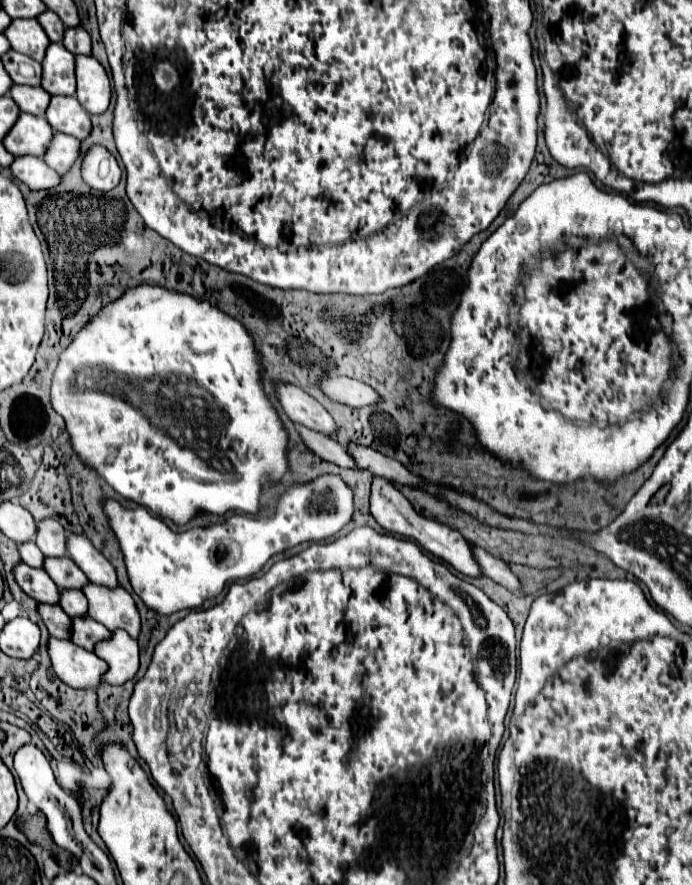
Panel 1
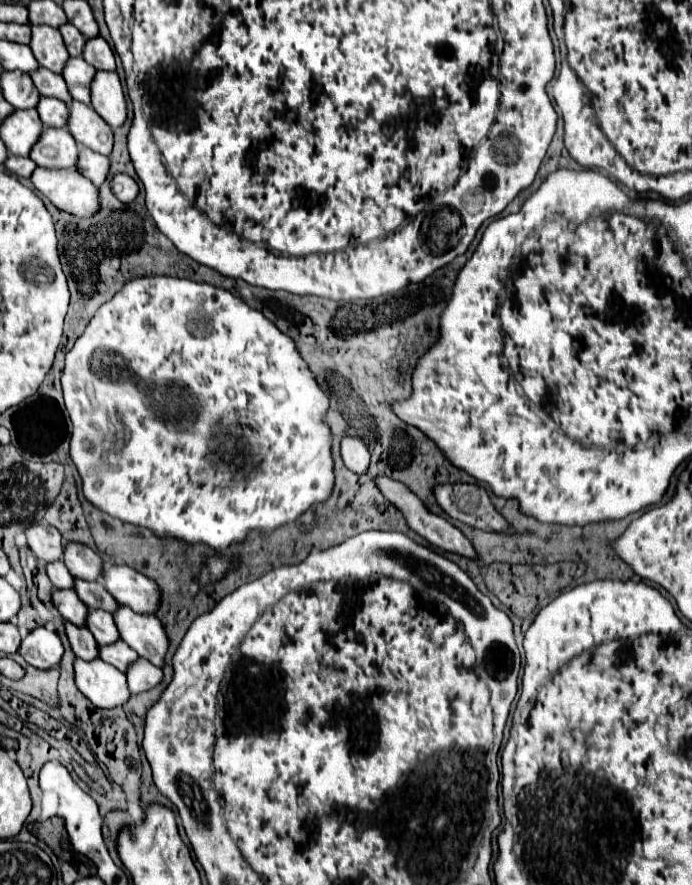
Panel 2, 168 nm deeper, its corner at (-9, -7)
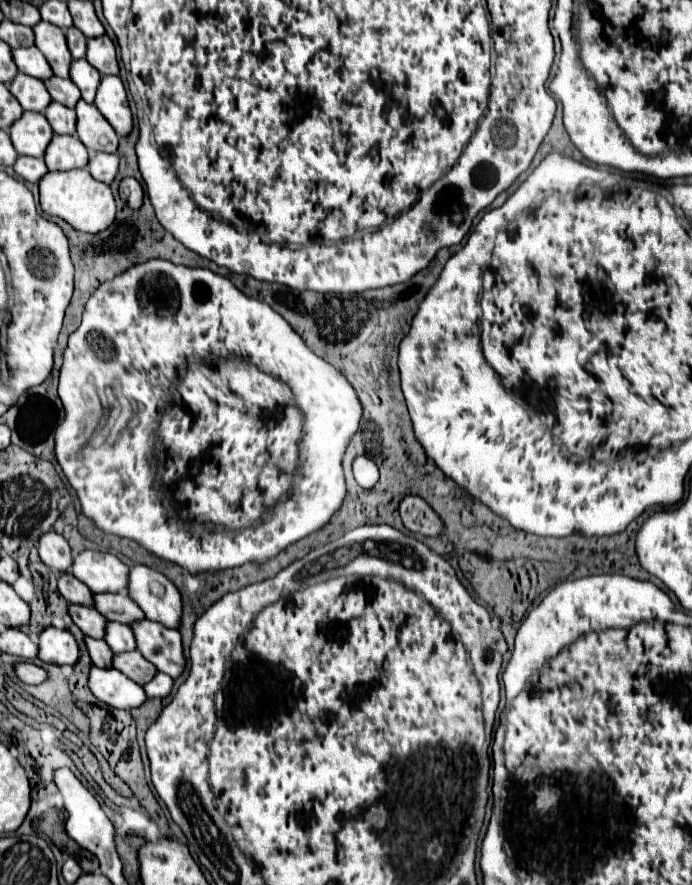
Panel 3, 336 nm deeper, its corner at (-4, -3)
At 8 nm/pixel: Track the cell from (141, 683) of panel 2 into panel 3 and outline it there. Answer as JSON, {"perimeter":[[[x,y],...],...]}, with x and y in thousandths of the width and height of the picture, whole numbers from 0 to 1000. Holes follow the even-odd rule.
{"perimeter":[[[228,759],[225,766],[208,775],[208,780],[217,789],[240,789],[246,784],[249,775],[251,775],[251,768],[243,762]]]}

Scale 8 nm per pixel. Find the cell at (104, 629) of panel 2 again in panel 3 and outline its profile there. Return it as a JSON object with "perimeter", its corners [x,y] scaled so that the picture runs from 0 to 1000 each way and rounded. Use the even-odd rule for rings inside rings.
{"perimeter":[[[156,703],[156,719],[150,723],[165,734],[165,739],[197,734],[194,714],[191,714],[188,707],[179,707],[179,705],[162,705],[162,703]]]}

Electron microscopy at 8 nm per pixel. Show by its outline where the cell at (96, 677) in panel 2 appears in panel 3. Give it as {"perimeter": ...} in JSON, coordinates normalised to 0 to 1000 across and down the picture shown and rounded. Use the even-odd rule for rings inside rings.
{"perimeter":[[[133,753],[127,773],[133,777],[133,784],[142,791],[147,791],[165,800],[191,802],[191,800],[205,798],[214,791],[205,775],[185,768],[185,764],[179,764],[173,757],[165,757],[165,755],[147,757],[147,755]]]}

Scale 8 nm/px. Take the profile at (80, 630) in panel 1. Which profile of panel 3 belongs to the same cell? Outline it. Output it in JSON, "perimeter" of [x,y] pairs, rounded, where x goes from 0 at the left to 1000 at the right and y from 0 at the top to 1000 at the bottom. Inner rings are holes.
{"perimeter":[[[199,734],[168,739],[165,741],[165,755],[171,755],[176,762],[182,762],[188,768],[194,768],[202,775],[214,773],[228,759],[225,753],[220,748],[214,748]]]}

